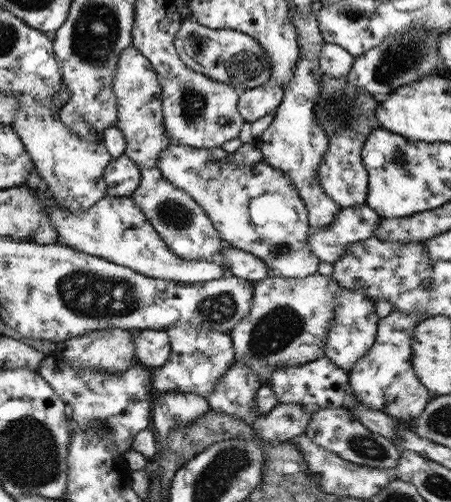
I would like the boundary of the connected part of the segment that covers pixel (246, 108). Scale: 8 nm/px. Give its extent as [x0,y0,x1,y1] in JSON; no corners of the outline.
[237,85,283,122]

